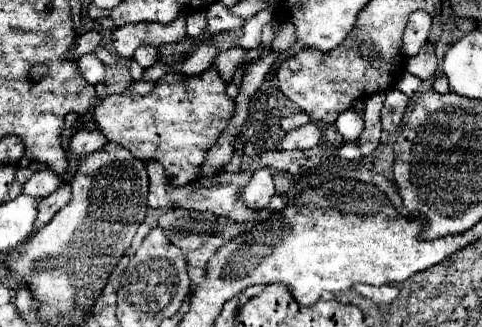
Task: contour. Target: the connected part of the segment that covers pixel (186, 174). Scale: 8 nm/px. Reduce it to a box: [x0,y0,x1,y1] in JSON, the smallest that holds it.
[93,64,235,186]

